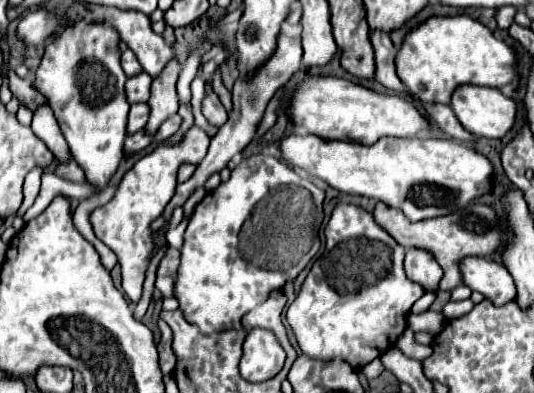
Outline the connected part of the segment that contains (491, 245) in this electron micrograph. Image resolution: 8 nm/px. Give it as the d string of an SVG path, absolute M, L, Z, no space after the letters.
M378 202L372 210L374 220L404 248L420 248L428 250L436 262L444 270L444 278L440 282L442 290L452 290L462 284L458 262L464 256L486 256L502 248L502 216L498 216L492 208L484 204L472 204L466 210L458 210L458 214L446 214L442 218L430 218L422 222L410 222L398 208L390 208Z

